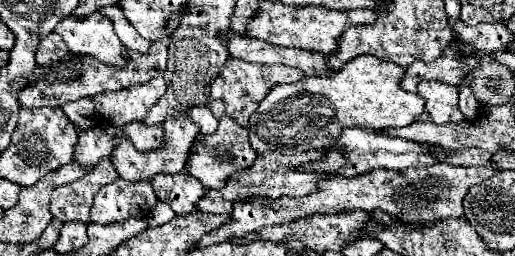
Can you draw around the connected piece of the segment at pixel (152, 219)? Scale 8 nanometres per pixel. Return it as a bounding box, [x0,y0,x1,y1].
[148,201,174,225]

